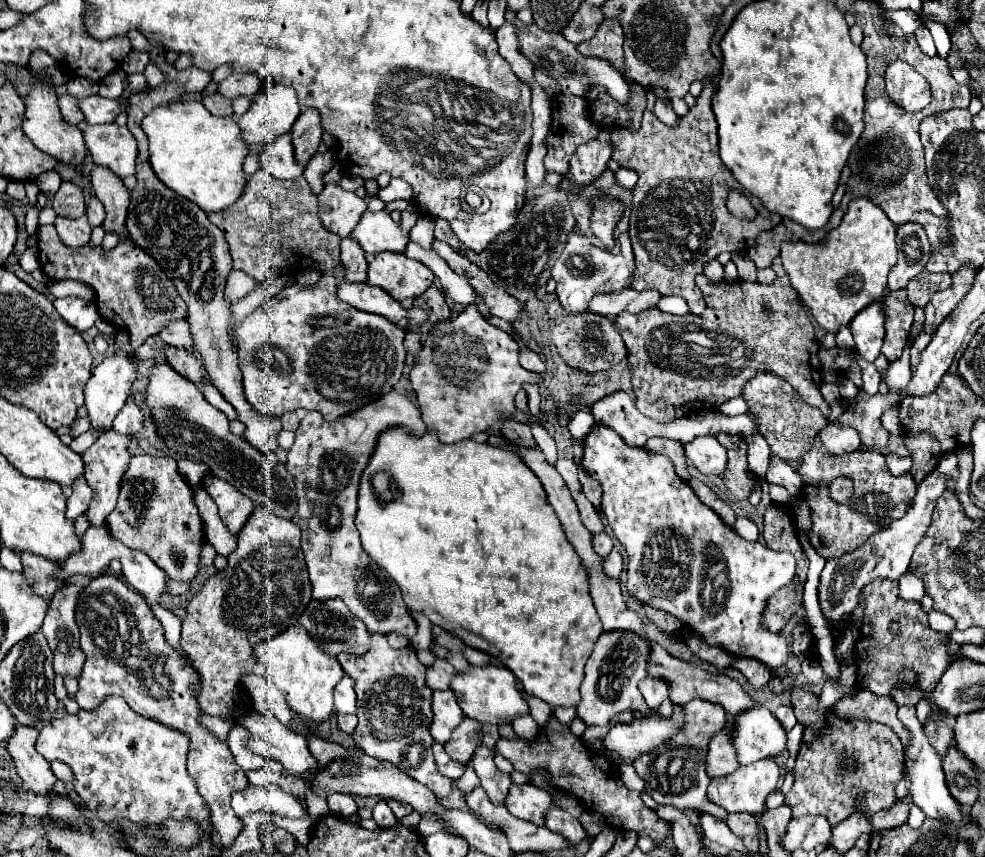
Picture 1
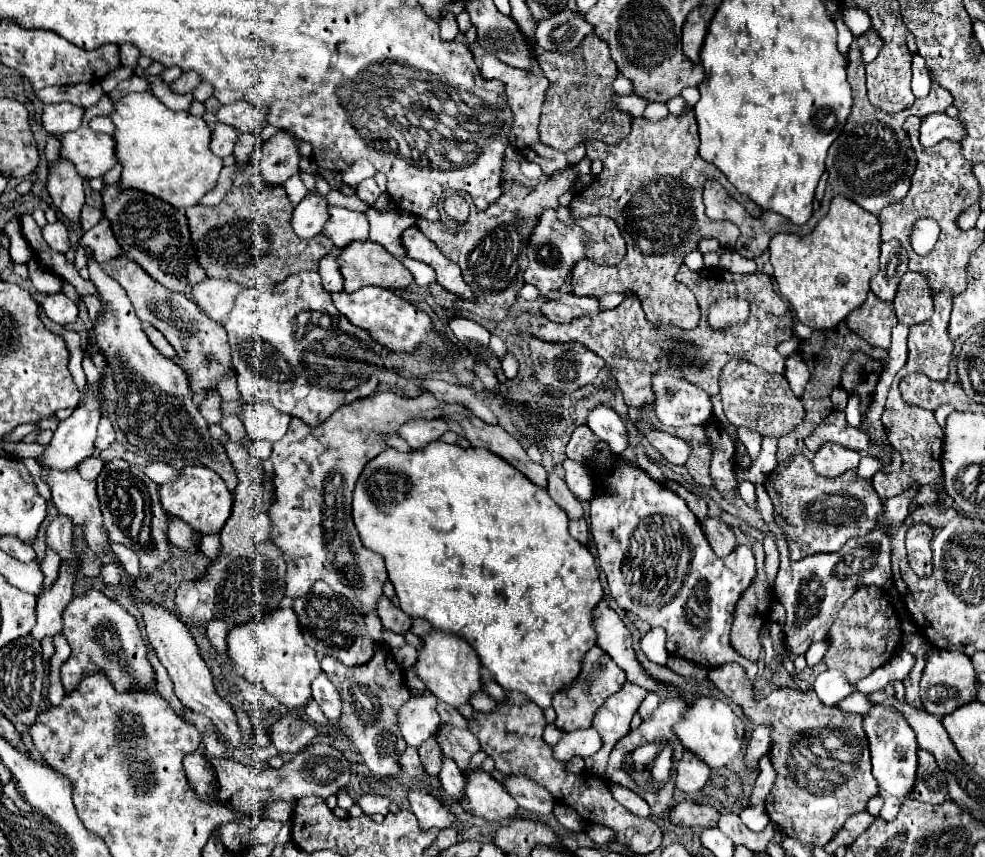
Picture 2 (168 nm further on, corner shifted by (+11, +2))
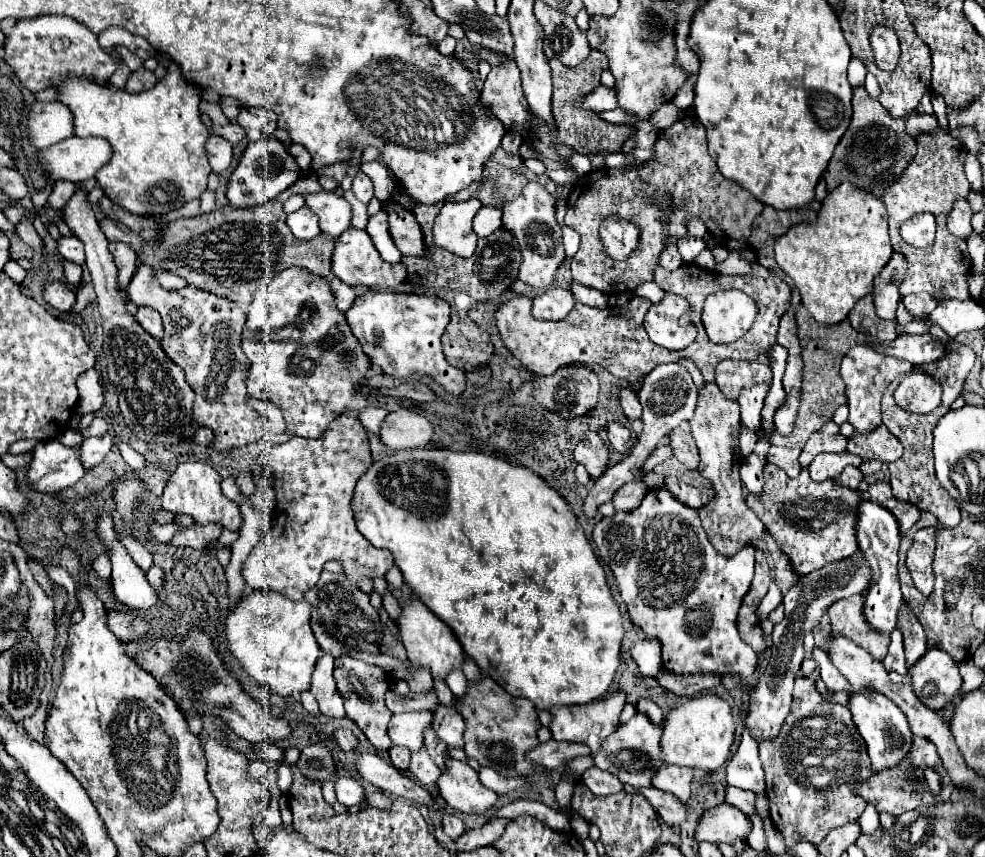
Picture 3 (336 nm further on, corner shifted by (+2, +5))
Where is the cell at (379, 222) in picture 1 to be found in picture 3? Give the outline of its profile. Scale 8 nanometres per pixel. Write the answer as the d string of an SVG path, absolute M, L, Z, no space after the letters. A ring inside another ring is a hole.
M321 191L315 195L305 195L305 203L315 215L319 215L319 227L325 235L337 239L345 229L353 227L353 209L343 197L337 197L329 191Z

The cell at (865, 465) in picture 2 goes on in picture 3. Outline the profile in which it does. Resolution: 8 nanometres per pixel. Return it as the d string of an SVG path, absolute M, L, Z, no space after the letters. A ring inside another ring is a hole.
M849 465L849 467L845 467L845 469L843 469L843 473L841 473L841 477L839 477L839 483L841 483L843 487L857 489L857 487L859 487L859 483L861 483L861 479L863 479L861 469L859 469L859 467Z

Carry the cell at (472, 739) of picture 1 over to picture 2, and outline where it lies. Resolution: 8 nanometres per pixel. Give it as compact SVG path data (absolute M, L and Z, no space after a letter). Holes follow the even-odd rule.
M436 736L428 738L420 748L418 748L418 756L420 756L420 762L422 762L422 770L426 776L432 776L436 778L438 772L440 772L440 764L442 764L442 758L440 758L442 750L436 742Z

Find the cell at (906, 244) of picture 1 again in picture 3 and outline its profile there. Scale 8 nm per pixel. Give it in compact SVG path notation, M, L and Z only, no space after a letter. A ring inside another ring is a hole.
M893 253L889 263L883 267L883 271L875 277L875 309L881 319L895 319L895 311L901 299L899 285L901 279L905 279L905 255Z

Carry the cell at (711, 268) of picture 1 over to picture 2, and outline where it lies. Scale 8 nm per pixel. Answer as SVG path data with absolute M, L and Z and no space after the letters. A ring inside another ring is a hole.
M700 250L690 252L690 254L684 258L684 264L686 264L690 270L702 270L702 268L704 268L704 260L702 260Z

